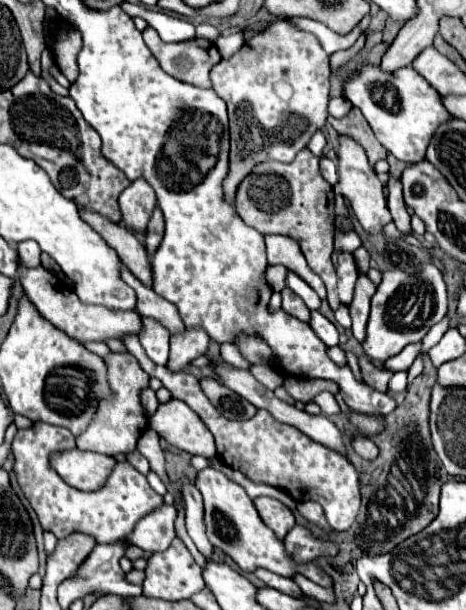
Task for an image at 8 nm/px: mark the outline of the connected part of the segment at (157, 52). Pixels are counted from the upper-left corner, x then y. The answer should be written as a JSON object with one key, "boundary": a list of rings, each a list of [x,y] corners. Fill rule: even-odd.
{"boundary":[[[154,28],[144,30],[144,42],[150,48],[152,56],[158,60],[160,68],[188,84],[196,84],[200,88],[210,88],[210,70],[216,66],[222,58],[214,42],[206,38],[194,38],[186,42],[168,44],[162,42]]]}

